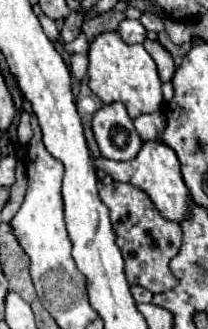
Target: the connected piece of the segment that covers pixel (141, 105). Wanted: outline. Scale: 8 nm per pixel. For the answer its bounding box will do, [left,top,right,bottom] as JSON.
[88,30,162,118]

